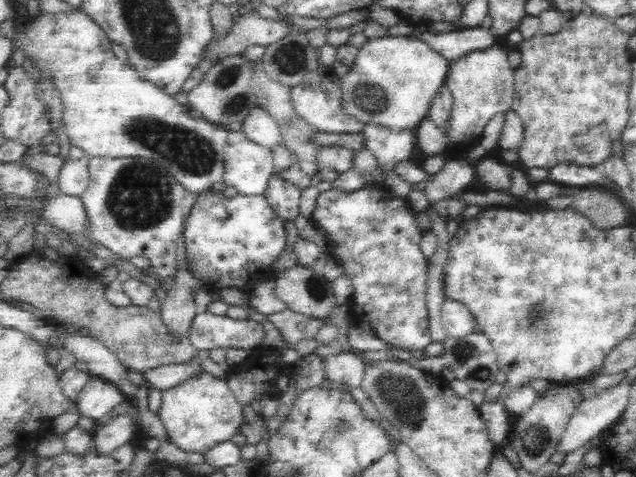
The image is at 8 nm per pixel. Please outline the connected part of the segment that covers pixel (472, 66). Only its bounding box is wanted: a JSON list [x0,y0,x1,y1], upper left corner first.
[440,46,514,151]

